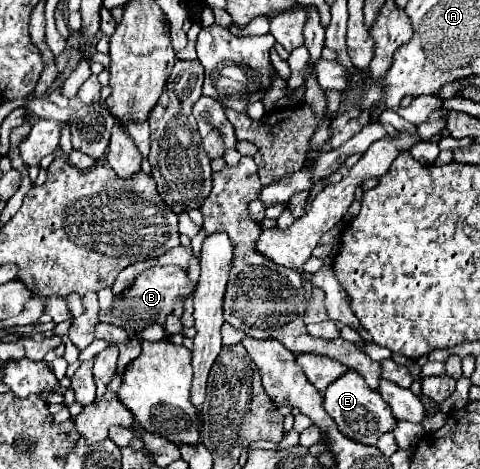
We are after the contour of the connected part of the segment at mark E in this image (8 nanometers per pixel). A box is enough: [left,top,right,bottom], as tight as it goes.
[324,370,396,446]

